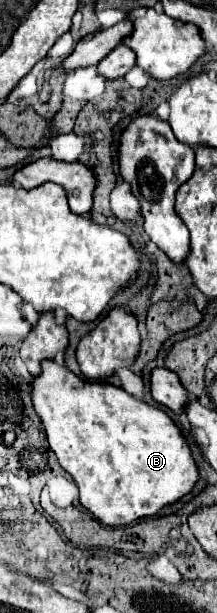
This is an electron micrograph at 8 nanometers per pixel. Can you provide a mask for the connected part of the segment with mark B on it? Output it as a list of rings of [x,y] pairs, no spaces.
[[[54,311],[40,313],[38,323],[30,329],[26,339],[22,341],[20,357],[26,363],[28,371],[36,375],[32,381],[32,405],[38,417],[42,419],[50,449],[56,453],[60,465],[72,475],[72,479],[80,489],[80,503],[102,525],[118,527],[128,525],[140,517],[156,515],[168,503],[174,503],[186,493],[190,493],[198,479],[198,469],[192,459],[190,447],[182,437],[180,429],[174,425],[174,421],[162,409],[148,405],[140,399],[134,399],[122,387],[116,387],[112,383],[88,381],[72,373],[66,365],[58,365],[54,357],[58,351],[64,351],[66,345],[68,345],[68,331],[64,325],[56,323]]]

